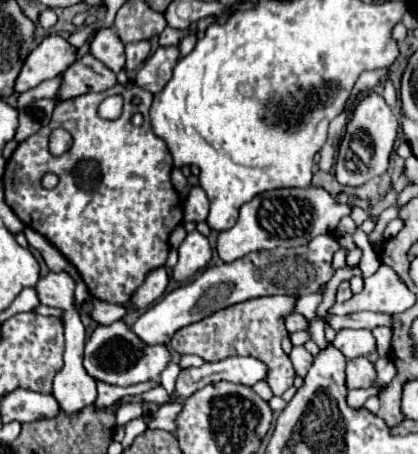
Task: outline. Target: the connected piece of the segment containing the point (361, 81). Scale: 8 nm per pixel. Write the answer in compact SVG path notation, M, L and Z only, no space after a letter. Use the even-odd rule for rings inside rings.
M384 68L384 70L374 70L374 72L364 72L360 78L358 78L358 82L356 82L356 86L354 86L354 90L352 90L352 96L354 94L358 94L358 92L362 92L362 90L372 90L382 78L386 78L388 76L388 70Z

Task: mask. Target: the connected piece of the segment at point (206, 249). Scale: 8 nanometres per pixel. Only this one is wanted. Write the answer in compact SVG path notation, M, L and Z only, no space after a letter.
M198 230L190 232L178 248L178 264L174 266L174 280L184 282L192 278L200 268L204 268L212 258L208 238Z

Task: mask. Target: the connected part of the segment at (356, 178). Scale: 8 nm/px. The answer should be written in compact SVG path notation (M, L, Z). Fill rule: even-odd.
M376 92L364 94L354 112L352 118L346 124L346 132L340 140L340 152L336 160L336 178L342 186L358 186L368 182L370 178L378 178L388 168L388 156L392 152L394 140L396 140L398 120L392 114L390 106L384 102L384 98Z

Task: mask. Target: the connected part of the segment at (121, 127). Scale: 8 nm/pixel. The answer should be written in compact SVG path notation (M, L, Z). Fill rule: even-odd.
M116 84L106 92L90 92L86 96L76 96L64 102L58 102L52 114L52 120L42 126L36 134L18 144L16 152L6 164L6 172L2 176L4 182L4 202L14 210L14 214L38 234L42 234L52 246L60 250L60 254L78 270L82 280L88 286L88 292L104 302L124 304L130 300L132 292L144 282L146 274L154 268L164 266L170 246L170 232L182 224L182 202L174 186L170 184L172 172L172 156L166 148L166 142L158 138L150 128L150 104L152 92L138 88L136 84L124 86ZM120 94L124 98L124 112L118 120L102 120L98 116L98 106L106 96ZM140 96L142 104L132 106L132 98ZM142 114L142 126L132 124L132 116ZM64 128L72 136L72 146L66 154L54 156L48 150L48 140L52 130ZM44 174L56 174L58 184L50 190L42 186Z

